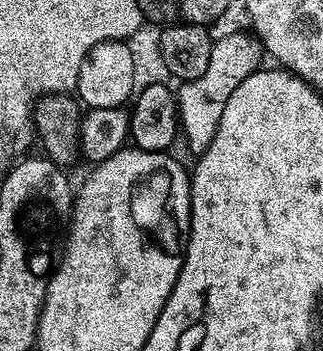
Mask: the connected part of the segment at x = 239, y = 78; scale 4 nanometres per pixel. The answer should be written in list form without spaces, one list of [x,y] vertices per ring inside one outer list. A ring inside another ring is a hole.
[[[231,33],[228,37],[223,37],[214,42],[211,46],[209,55],[209,67],[205,67],[205,75],[197,79],[180,84],[177,89],[177,108],[179,110],[179,120],[181,122],[182,140],[187,140],[187,145],[192,149],[195,155],[203,153],[213,143],[213,135],[217,135],[217,123],[221,123],[221,111],[225,111],[225,103],[229,103],[229,95],[237,91],[237,87],[244,81],[248,75],[260,68],[259,61],[265,57],[265,50],[260,44],[257,36],[247,33]]]

